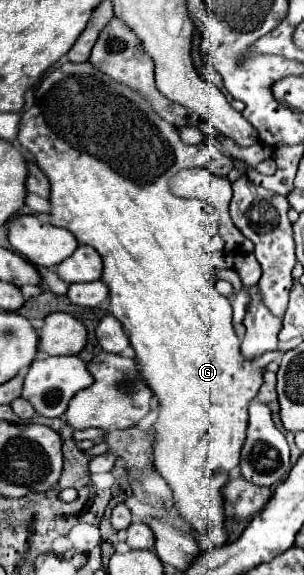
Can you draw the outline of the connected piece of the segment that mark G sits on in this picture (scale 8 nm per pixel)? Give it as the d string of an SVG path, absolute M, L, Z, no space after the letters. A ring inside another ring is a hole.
M65 62L65 64L61 64L59 68L55 68L53 72L49 72L43 80L41 80L41 84L39 84L39 88L35 90L35 104L31 106L31 108L27 108L25 112L23 112L23 116L21 116L21 122L19 122L19 134L17 134L17 142L31 154L31 158L35 160L35 164L47 174L47 178L49 178L49 182L51 182L51 196L49 196L49 204L51 204L51 212L49 212L49 216L47 216L47 220L51 222L51 224L55 224L55 226L61 226L61 228L67 228L69 232L73 232L73 236L79 240L79 244L89 244L89 246L93 246L99 254L101 254L101 258L103 258L103 274L101 274L101 280L107 284L107 288L109 288L109 298L111 298L111 308L109 308L109 312L123 324L123 330L127 332L127 336L129 336L129 340L131 340L131 346L135 348L135 358L137 358L137 364L141 366L141 374L143 374L143 378L145 378L145 382L149 384L149 388L153 390L153 394L155 394L155 402L161 406L161 412L159 412L159 418L155 420L155 424L153 424L153 462L155 462L155 470L167 480L167 484L171 486L171 490L173 490L173 502L175 502L175 508L177 508L177 512L183 516L183 518L187 518L187 522L199 532L199 534L203 534L203 536L209 536L209 540L211 540L211 544L213 546L223 546L225 542L227 542L227 532L225 532L225 520L223 520L223 496L221 496L221 488L227 484L227 480L229 480L229 472L231 472L231 468L235 468L237 464L239 464L239 454L241 454L241 446L243 446L243 440L245 440L245 430L247 430L247 408L249 408L249 402L257 396L257 392L259 392L259 386L263 383L263 368L271 362L271 360L281 360L283 354L286 351L277 350L271 351L267 354L267 358L257 358L257 360L245 360L243 358L243 354L241 354L241 338L235 334L235 330L233 330L233 324L231 324L231 314L233 314L233 310L231 310L231 304L229 304L229 298L234 292L233 286L231 283L223 280L219 280L217 278L217 260L215 260L215 254L217 252L225 252L225 254L229 254L227 250L224 248L224 241L219 235L218 232L218 224L217 226L213 226L210 224L210 220L205 215L205 210L209 208L203 200L197 200L197 198L191 198L188 200L186 198L179 198L179 196L175 196L175 194L171 194L171 190L169 190L169 180L179 172L179 170L185 170L185 168L195 168L195 166L199 166L199 168L207 168L207 170L211 170L213 174L217 174L217 176L227 176L227 172L233 168L233 160L229 158L229 156L225 156L225 154L221 154L215 146L211 146L211 144L197 144L197 146L189 146L189 144L185 144L185 142L181 142L181 138L179 138L179 132L177 132L177 128L175 126L171 126L169 122L163 122L153 110L151 110L151 106L135 92L135 90L131 90L129 86L125 86L125 84L121 84L121 82L115 82L113 78L107 78L105 74L101 74L99 70L95 70L89 62L83 62L83 64L71 64L71 62Z

